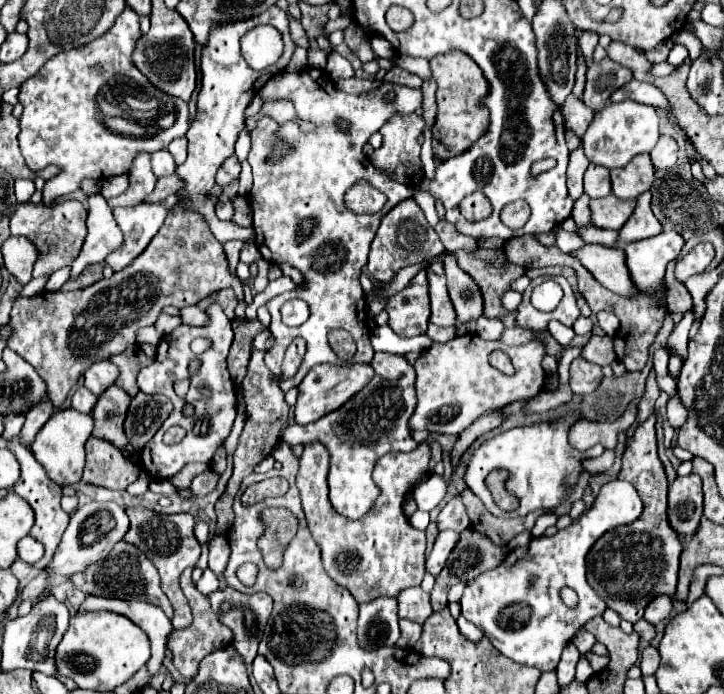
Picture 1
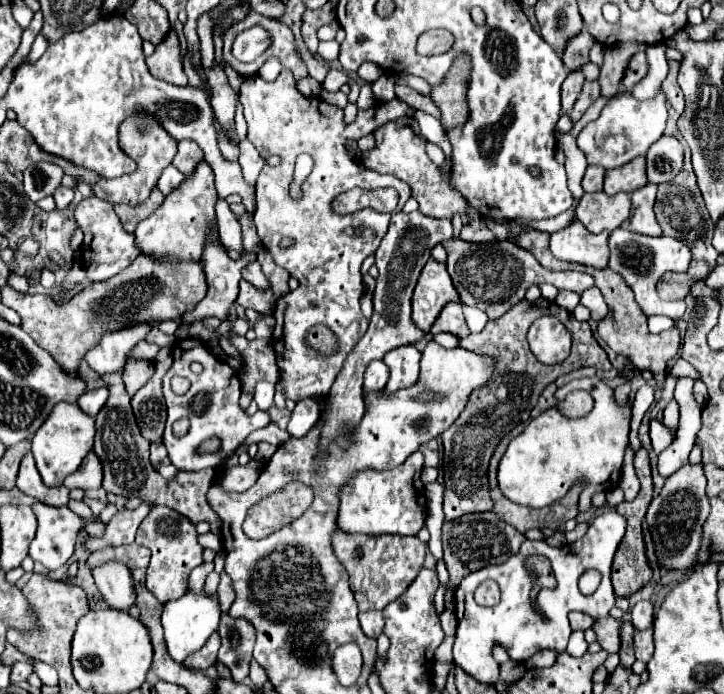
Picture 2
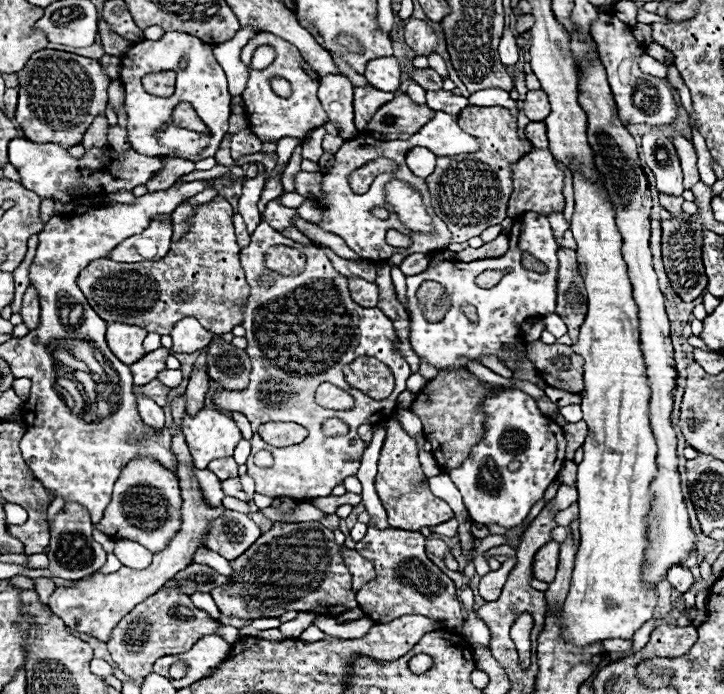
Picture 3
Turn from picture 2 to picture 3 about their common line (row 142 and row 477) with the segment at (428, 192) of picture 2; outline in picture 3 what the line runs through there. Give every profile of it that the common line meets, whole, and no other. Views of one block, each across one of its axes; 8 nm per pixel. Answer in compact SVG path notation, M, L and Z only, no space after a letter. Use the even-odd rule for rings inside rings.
M396 418L388 420L386 428L386 440L380 450L380 460L378 460L378 476L376 476L376 492L382 500L382 506L388 512L388 522L392 528L406 528L406 530L420 530L424 526L432 528L442 522L448 522L452 518L452 508L436 498L430 488L428 480L420 468L418 462L418 442L410 438L398 424Z

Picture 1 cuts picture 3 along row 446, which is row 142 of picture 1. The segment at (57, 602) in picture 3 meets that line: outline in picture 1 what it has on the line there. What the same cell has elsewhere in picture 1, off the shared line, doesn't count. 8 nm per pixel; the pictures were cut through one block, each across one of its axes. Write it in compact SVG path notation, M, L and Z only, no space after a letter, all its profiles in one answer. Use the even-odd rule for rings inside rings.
M178 138L178 140L170 142L168 152L174 156L176 164L182 164L186 160L186 146L188 146L188 140L186 138Z

